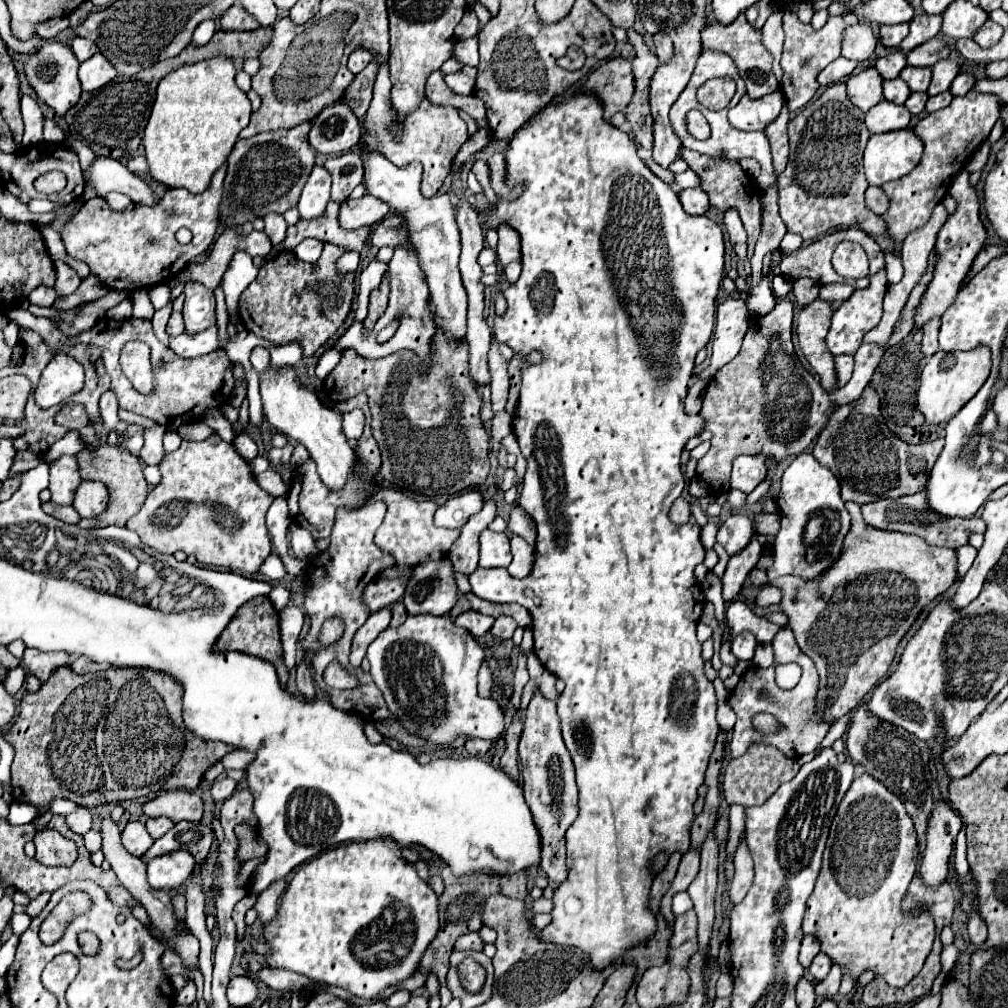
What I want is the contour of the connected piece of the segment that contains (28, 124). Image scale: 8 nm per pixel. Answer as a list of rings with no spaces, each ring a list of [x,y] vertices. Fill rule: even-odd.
[[[25,95],[21,99],[21,113],[23,113],[23,121],[25,121],[25,135],[23,135],[23,145],[25,147],[33,147],[33,145],[41,145],[43,143],[43,111],[39,107],[39,103],[35,99],[31,99],[29,95]]]

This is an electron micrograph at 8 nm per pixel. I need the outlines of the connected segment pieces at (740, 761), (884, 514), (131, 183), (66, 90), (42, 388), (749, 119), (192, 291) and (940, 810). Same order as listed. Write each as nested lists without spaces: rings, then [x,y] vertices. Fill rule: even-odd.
[[[751,745],[745,755],[731,759],[723,773],[723,791],[725,791],[725,801],[729,805],[741,803],[743,807],[751,805],[763,805],[781,783],[791,781],[799,773],[799,763],[789,761],[779,749],[773,749],[771,745]]]
[[[915,493],[899,499],[881,499],[875,503],[867,503],[861,507],[863,509],[863,519],[869,527],[883,529],[883,531],[899,531],[899,533],[911,533],[921,539],[925,539],[929,545],[939,545],[939,547],[961,547],[969,541],[969,533],[985,533],[985,521],[983,519],[939,519],[935,513],[927,509],[925,503],[925,493]]]
[[[99,157],[91,165],[89,175],[91,175],[89,185],[95,187],[99,197],[105,197],[109,191],[117,191],[117,193],[127,195],[137,205],[145,205],[145,207],[159,205],[159,197],[151,191],[147,181],[139,177],[137,173],[131,173],[117,159]]]
[[[45,41],[35,53],[31,53],[25,61],[25,75],[29,85],[35,89],[37,97],[49,105],[57,115],[65,115],[81,97],[81,85],[79,85],[79,77],[77,77],[77,69],[79,69],[79,61],[73,55],[71,47],[67,43],[59,43],[59,41]]]
[[[57,353],[41,373],[41,381],[35,389],[35,401],[39,407],[49,409],[59,405],[67,397],[83,389],[83,369],[77,361],[65,353]]]
[[[779,91],[765,95],[761,99],[751,99],[743,95],[743,99],[729,109],[729,123],[741,131],[763,131],[769,123],[777,119],[785,105],[785,99]]]
[[[189,281],[185,285],[185,331],[187,333],[199,333],[205,331],[215,323],[215,297],[213,291]]]
[[[935,801],[927,825],[925,851],[919,863],[919,877],[927,887],[939,887],[949,879],[949,857],[961,825],[961,817],[947,801]]]

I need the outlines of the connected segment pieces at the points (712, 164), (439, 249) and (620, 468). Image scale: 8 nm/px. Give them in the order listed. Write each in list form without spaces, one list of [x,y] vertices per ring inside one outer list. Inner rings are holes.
[[[681,149],[681,159],[687,161],[687,165],[699,175],[701,189],[709,195],[709,201],[715,209],[737,209],[741,215],[741,221],[747,229],[747,258],[751,258],[755,247],[755,241],[761,233],[761,189],[755,183],[753,177],[749,177],[739,161],[721,161],[715,157],[705,157],[701,153],[693,153],[687,149]]]
[[[363,143],[357,145],[357,151],[365,165],[365,185],[367,191],[381,201],[385,201],[391,209],[391,213],[397,213],[403,217],[407,233],[411,235],[411,243],[415,251],[419,251],[419,265],[423,269],[425,281],[431,291],[431,301],[437,309],[439,325],[447,339],[453,343],[465,339],[465,327],[467,327],[467,293],[461,283],[459,275],[459,229],[455,219],[455,209],[449,201],[448,192],[453,184],[453,174],[445,179],[435,197],[425,199],[419,191],[421,181],[421,163],[409,163],[405,167],[397,167],[391,161],[387,161],[381,153],[369,153],[365,151]],[[399,191],[399,193],[393,193]],[[399,195],[399,197],[397,197]]]
[[[575,93],[561,103],[547,105],[543,111],[535,113],[533,119],[525,123],[509,141],[505,157],[507,183],[511,187],[517,183],[525,183],[525,191],[519,199],[512,202],[499,199],[499,203],[485,213],[485,221],[489,227],[499,227],[501,223],[507,223],[521,235],[523,271],[519,281],[503,291],[507,299],[507,311],[503,315],[495,315],[493,339],[497,343],[509,345],[513,353],[521,359],[525,359],[531,351],[539,351],[543,355],[543,363],[539,365],[521,365],[519,405],[513,415],[513,433],[527,461],[527,471],[517,503],[533,517],[537,527],[537,543],[535,563],[525,579],[511,577],[507,569],[477,569],[469,575],[469,581],[477,597],[493,603],[519,603],[531,613],[535,655],[541,659],[545,669],[565,681],[565,691],[557,699],[557,713],[561,719],[563,741],[567,745],[567,751],[571,753],[577,771],[581,811],[575,823],[567,829],[569,879],[563,881],[553,895],[553,921],[541,931],[541,939],[583,949],[591,957],[591,963],[597,969],[603,969],[617,957],[621,957],[627,949],[655,933],[655,915],[647,909],[649,889],[653,883],[649,859],[653,859],[659,851],[687,851],[691,843],[689,829],[695,819],[693,803],[697,799],[697,789],[703,785],[705,769],[709,765],[709,757],[713,753],[715,737],[719,731],[715,721],[717,697],[713,683],[703,673],[701,643],[695,635],[695,625],[705,605],[703,589],[693,575],[693,569],[705,559],[705,549],[699,539],[701,527],[695,523],[671,523],[667,513],[671,503],[681,495],[685,487],[679,465],[681,451],[691,437],[705,431],[705,419],[701,415],[685,413],[685,397],[689,379],[693,375],[695,355],[709,343],[713,335],[715,299],[723,277],[725,247],[721,227],[705,215],[687,215],[671,185],[653,175],[639,159],[635,143],[631,143],[629,135],[603,121],[603,105],[595,95]],[[525,587],[529,587],[533,595],[541,599],[539,607],[535,607],[533,599],[523,595]]]

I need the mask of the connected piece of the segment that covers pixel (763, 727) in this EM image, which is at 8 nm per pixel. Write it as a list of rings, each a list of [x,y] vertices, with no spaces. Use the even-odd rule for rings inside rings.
[[[757,715],[753,723],[755,723],[755,727],[757,727],[759,731],[765,731],[765,733],[767,733],[767,731],[773,731],[775,725],[777,725],[771,715]]]

